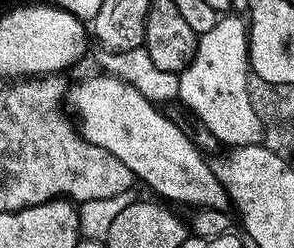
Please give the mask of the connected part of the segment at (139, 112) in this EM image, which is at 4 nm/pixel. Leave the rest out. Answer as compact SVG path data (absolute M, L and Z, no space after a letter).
M102 77L89 78L71 90L71 102L73 98L73 106L81 117L79 129L83 137L123 160L131 168L134 179L145 182L164 201L228 213L233 205L227 189L217 180L208 159L203 158L192 140L135 87L121 78Z

